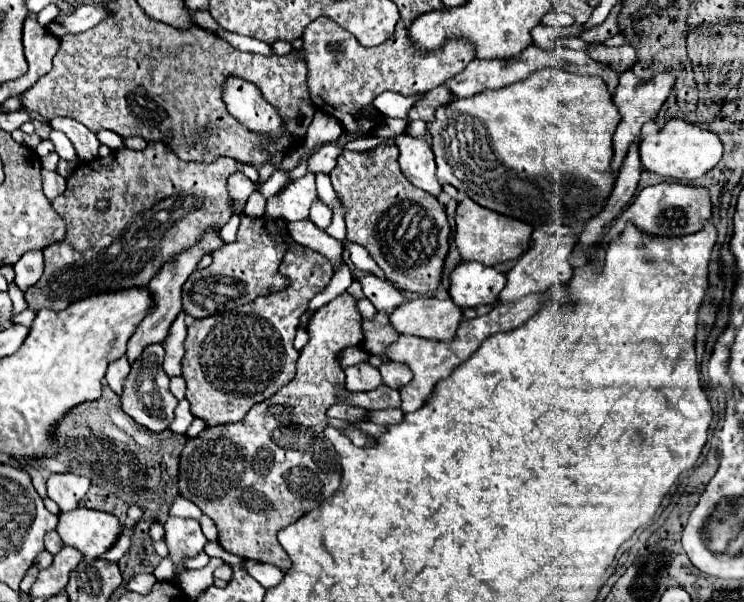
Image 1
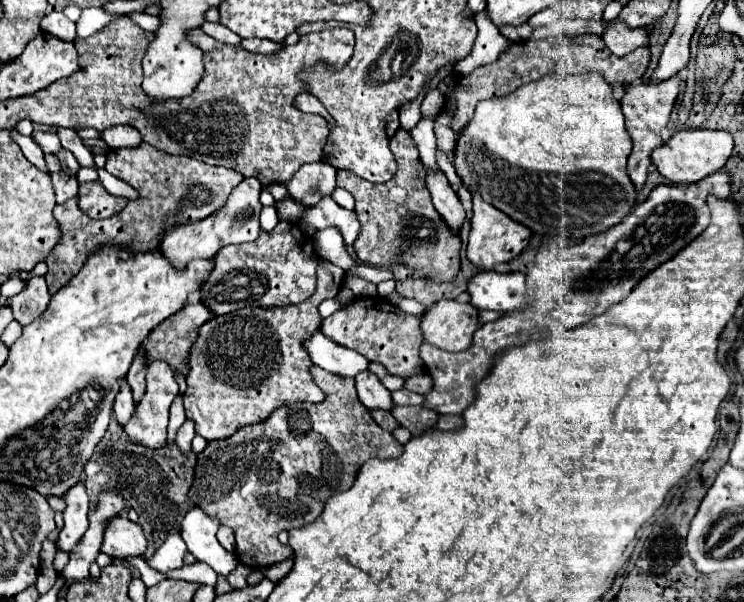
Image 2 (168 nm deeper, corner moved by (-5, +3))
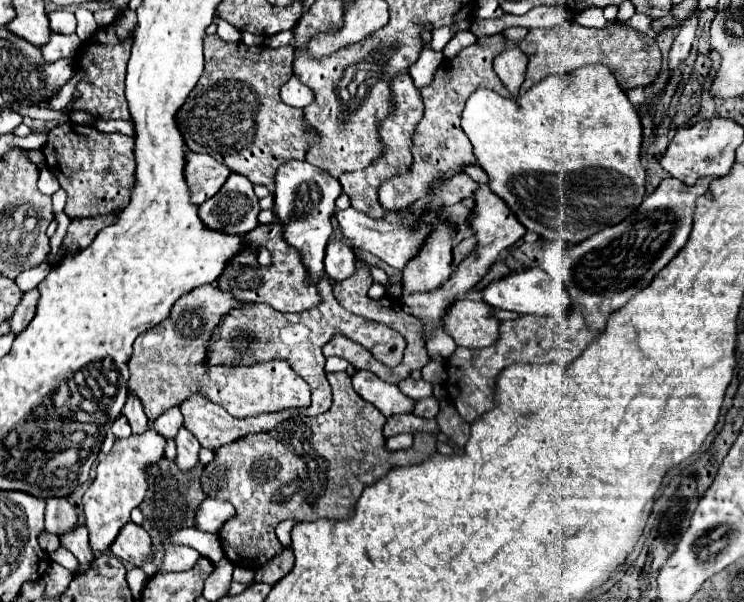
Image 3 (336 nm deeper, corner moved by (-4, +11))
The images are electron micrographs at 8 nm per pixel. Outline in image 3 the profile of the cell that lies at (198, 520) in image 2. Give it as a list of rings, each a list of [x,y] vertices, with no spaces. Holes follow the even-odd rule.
[[[205,499],[197,513],[197,529],[217,531],[225,521],[235,517],[235,507],[229,501]]]

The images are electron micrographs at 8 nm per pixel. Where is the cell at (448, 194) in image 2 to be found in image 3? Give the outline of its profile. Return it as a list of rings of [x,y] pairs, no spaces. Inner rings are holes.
[[[443,225],[435,229],[435,237],[431,237],[431,245],[427,245],[427,249],[423,249],[423,253],[419,253],[419,257],[415,257],[415,261],[411,261],[411,265],[403,269],[401,285],[405,291],[411,293],[433,291],[451,277],[453,273],[451,249],[457,233],[447,233],[441,227]]]

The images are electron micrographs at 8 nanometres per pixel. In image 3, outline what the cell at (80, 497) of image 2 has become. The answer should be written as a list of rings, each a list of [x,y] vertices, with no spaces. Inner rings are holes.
[[[79,525],[79,527],[75,527],[73,531],[65,533],[65,535],[61,537],[61,543],[77,557],[79,567],[77,567],[75,575],[81,575],[81,573],[89,567],[89,563],[93,561],[93,551],[91,551],[91,547],[89,547],[89,539],[87,539],[87,529],[85,529],[85,525]]]

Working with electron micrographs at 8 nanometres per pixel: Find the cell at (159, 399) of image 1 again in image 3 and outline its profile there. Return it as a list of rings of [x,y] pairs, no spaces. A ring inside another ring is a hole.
[[[147,429],[143,437],[117,439],[113,449],[107,453],[103,461],[97,465],[97,477],[89,485],[83,495],[85,505],[85,527],[89,531],[89,543],[93,551],[107,551],[111,541],[115,541],[121,527],[129,521],[129,515],[135,507],[141,505],[145,493],[149,489],[147,469],[153,467],[165,453],[165,441],[155,433],[155,429]]]

